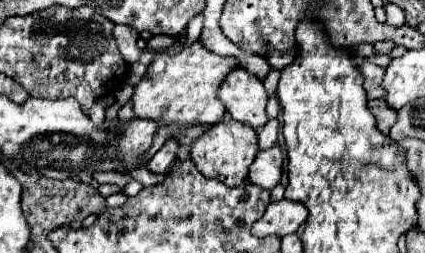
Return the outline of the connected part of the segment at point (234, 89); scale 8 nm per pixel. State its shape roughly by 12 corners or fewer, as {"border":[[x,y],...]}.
{"border":[[248,70],[230,72],[218,98],[256,130],[270,120],[268,92]]}

